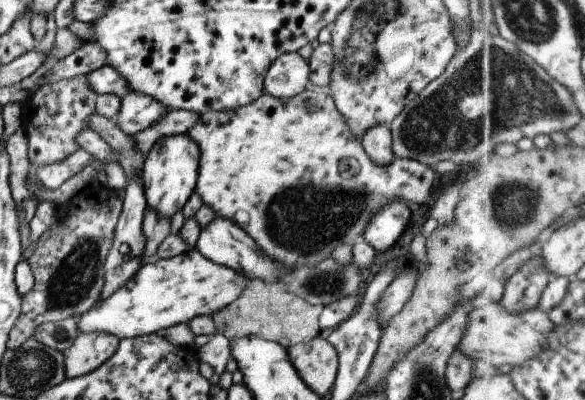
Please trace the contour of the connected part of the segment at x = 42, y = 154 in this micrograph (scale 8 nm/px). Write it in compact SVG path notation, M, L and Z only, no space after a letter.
M85 75L73 78L73 79L61 79L57 83L43 83L39 91L35 91L24 102L23 105L23 122L20 128L23 129L23 133L27 135L28 143L28 156L29 161L35 165L35 167L41 167L41 165L51 165L52 163L59 163L68 157L71 157L73 153L77 153L81 147L77 145L77 135L81 131L89 128L87 121L89 117L96 112L95 106L97 97L99 94L95 91L91 91L89 87L89 81Z

